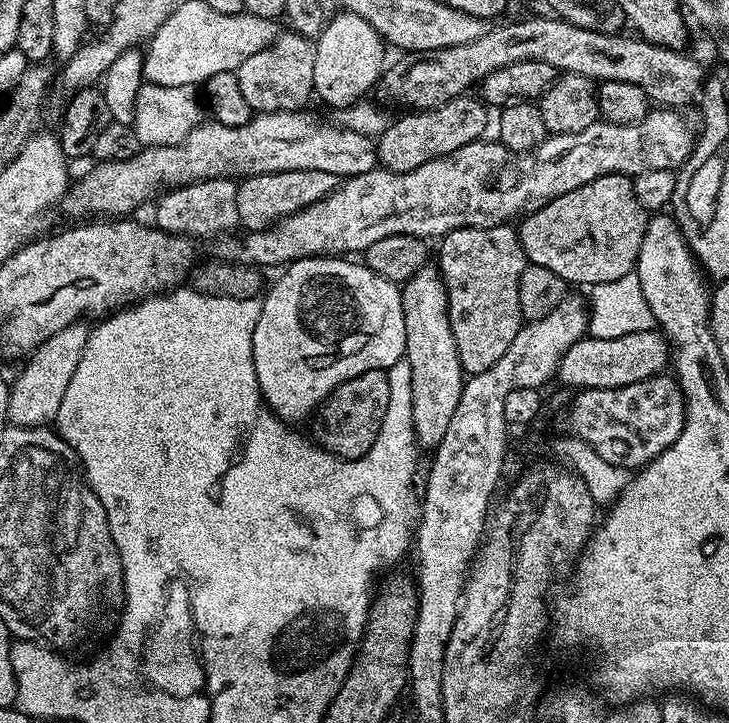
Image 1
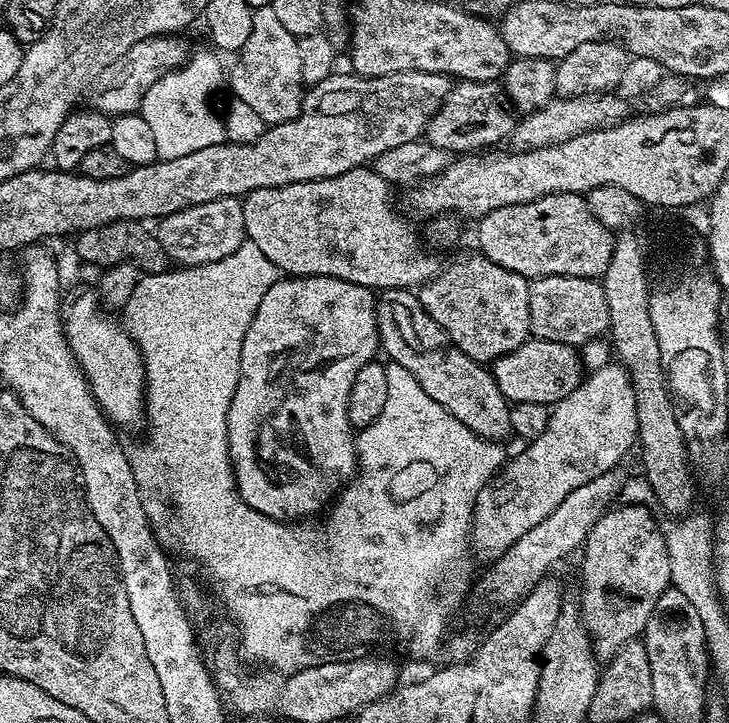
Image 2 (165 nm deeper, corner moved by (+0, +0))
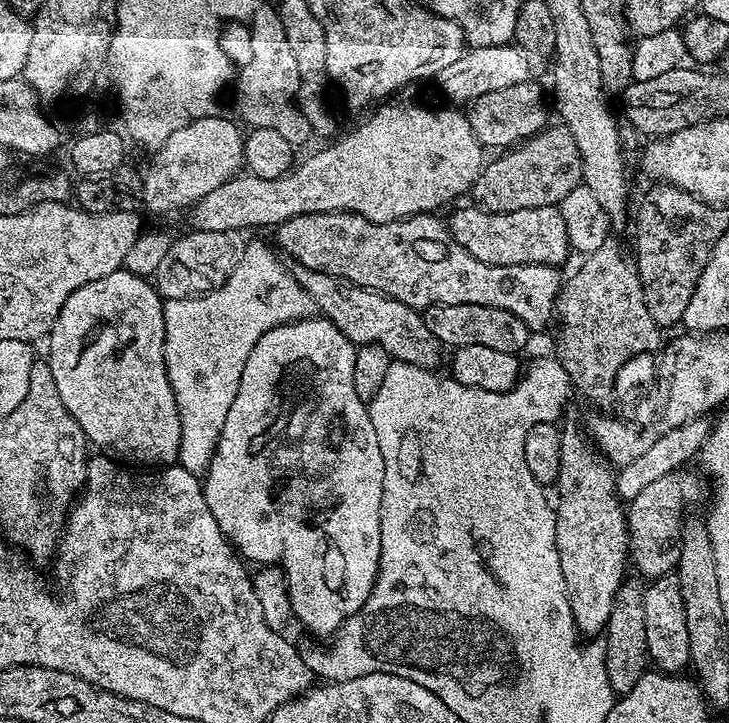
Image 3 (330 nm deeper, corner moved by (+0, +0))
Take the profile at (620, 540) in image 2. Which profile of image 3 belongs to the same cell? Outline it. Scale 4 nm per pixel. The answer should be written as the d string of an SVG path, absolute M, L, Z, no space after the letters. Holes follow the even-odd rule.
M681 470L666 474L663 478L658 478L651 486L646 486L638 493L638 498L634 498L626 508L628 517L628 555L631 567L637 568L641 572L641 577L648 576L649 581L656 580L659 576L669 575L675 569L680 557L680 529L682 521L685 519L684 504L691 500L696 500L700 496L700 480L692 470Z

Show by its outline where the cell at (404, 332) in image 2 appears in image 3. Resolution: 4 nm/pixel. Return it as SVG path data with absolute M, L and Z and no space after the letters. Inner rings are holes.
M293 263L290 271L302 290L310 294L315 311L323 319L334 322L334 326L338 326L338 330L342 330L342 334L346 334L353 344L377 344L388 352L393 361L401 360L425 370L437 367L435 364L440 360L441 342L430 334L430 330L426 330L424 317L417 309L383 296L372 288L358 286L344 276L322 274L298 263Z

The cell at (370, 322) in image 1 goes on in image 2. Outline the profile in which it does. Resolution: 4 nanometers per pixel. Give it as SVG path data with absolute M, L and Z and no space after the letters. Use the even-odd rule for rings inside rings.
M299 276L277 280L263 295L243 339L239 382L228 411L228 449L232 459L232 473L236 479L236 491L244 499L246 506L256 510L258 514L266 514L281 522L300 522L305 519L303 516L312 516L320 511L323 513L333 503L337 493L355 477L358 471L357 449L354 429L348 417L348 399L357 380L358 370L373 363L375 356L372 355L378 352L379 348L380 335L376 329L376 300L373 289L329 276Z

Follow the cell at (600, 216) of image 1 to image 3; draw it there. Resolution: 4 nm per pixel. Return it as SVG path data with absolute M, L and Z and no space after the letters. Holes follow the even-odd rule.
M557 205L534 206L530 210L514 210L513 212L483 212L475 206L460 208L452 217L447 217L448 233L478 262L486 262L494 266L518 266L519 264L545 264L551 268L563 265L563 260L570 253L566 222L562 222L562 214Z

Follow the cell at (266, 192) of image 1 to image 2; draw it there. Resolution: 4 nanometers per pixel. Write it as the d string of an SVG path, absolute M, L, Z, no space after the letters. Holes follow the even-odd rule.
M368 166L346 170L346 174L325 180L254 190L243 197L244 234L251 244L266 254L266 258L270 258L270 262L274 262L281 273L289 277L329 276L373 290L416 290L436 277L437 257L427 256L420 249L420 240L407 220L409 217L392 205L392 192L390 185Z

